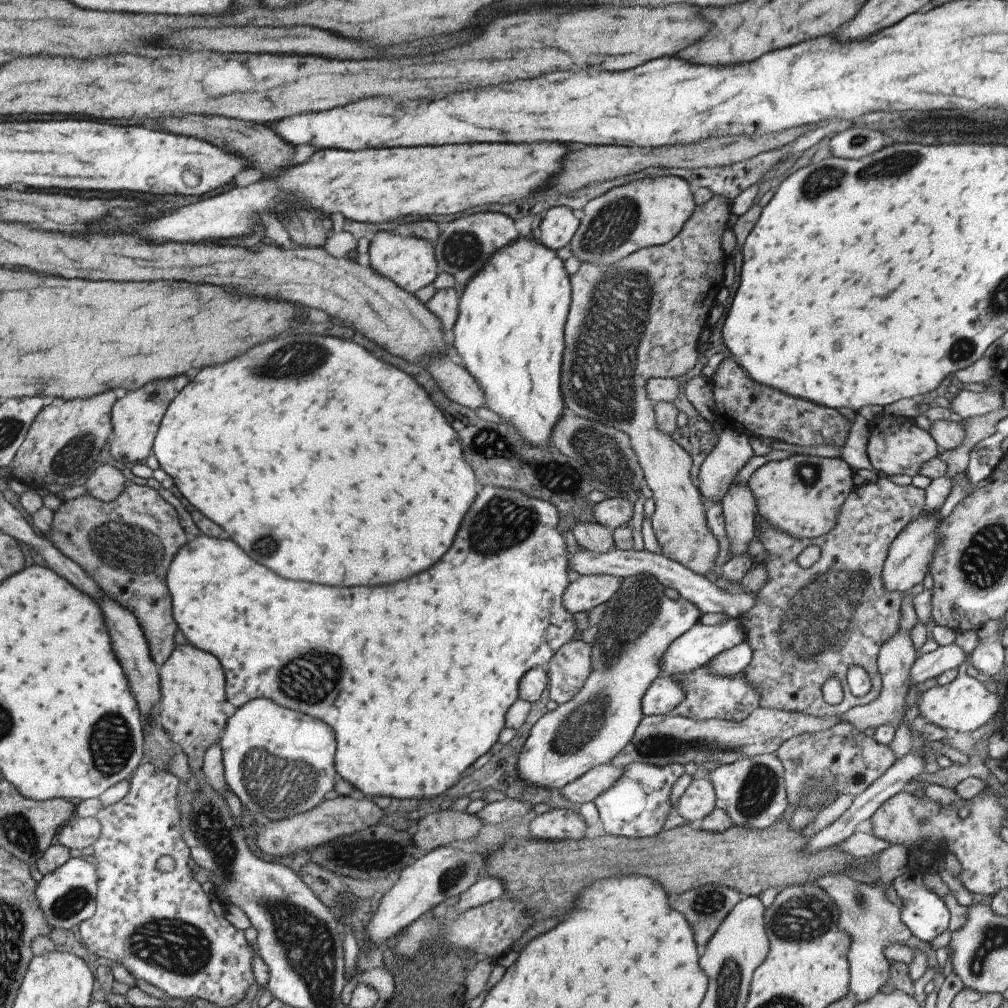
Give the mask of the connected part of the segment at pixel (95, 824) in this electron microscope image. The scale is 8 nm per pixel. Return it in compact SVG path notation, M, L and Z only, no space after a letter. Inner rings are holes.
M73 814L71 819L60 828L58 832L58 842L68 850L72 848L88 848L92 846L102 832L102 825L96 816L79 817Z

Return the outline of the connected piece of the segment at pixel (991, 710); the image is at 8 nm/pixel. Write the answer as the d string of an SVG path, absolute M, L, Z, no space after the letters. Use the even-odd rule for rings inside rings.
M964 664L958 668L956 678L949 684L932 686L918 698L919 716L928 723L957 730L958 732L974 732L1000 712L1001 701L996 693L991 693L982 683L982 678L971 677L966 673Z

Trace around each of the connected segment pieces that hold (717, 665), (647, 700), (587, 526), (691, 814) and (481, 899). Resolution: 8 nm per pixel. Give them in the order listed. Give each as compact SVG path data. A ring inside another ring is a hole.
M742 641L716 653L706 664L713 675L730 678L744 672L752 659L753 648Z
M670 675L656 677L641 700L644 715L674 715L675 704L685 699L685 692Z
M578 521L572 530L578 544L593 553L605 553L614 545L613 531L596 521Z
M694 778L678 800L678 814L688 823L706 818L715 808L715 788L708 778Z
M490 876L482 877L459 895L459 900L450 915L465 913L477 906L488 904L498 900L503 894L505 894L505 885L501 881Z

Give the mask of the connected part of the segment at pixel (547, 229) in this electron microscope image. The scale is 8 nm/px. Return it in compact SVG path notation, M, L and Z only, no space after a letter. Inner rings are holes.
M552 207L542 217L537 231L537 239L542 244L557 251L571 242L579 225L571 208Z

